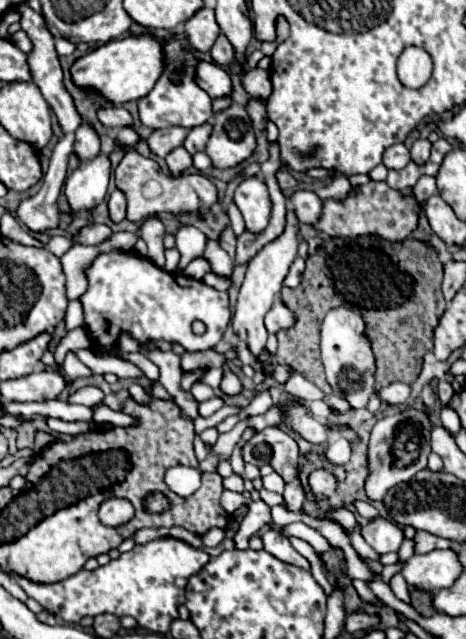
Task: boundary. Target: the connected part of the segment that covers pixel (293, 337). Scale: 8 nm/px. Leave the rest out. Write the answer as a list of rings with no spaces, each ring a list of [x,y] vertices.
[[[367,234],[359,238],[329,238],[323,242],[313,255],[306,260],[305,274],[301,278],[301,284],[297,288],[285,286],[281,297],[285,305],[295,312],[297,320],[291,328],[281,330],[277,334],[279,348],[275,354],[275,360],[279,364],[289,364],[295,372],[303,374],[309,382],[313,382],[317,388],[327,392],[327,380],[323,374],[321,358],[319,358],[319,326],[323,316],[337,306],[359,310],[365,320],[365,335],[371,342],[375,360],[377,360],[377,372],[375,372],[375,390],[393,384],[393,382],[405,382],[411,384],[421,372],[423,354],[433,350],[433,330],[447,306],[443,292],[441,292],[441,280],[443,280],[443,264],[439,260],[439,254],[433,246],[419,242],[415,238],[407,238],[401,242],[389,242],[379,236]]]

